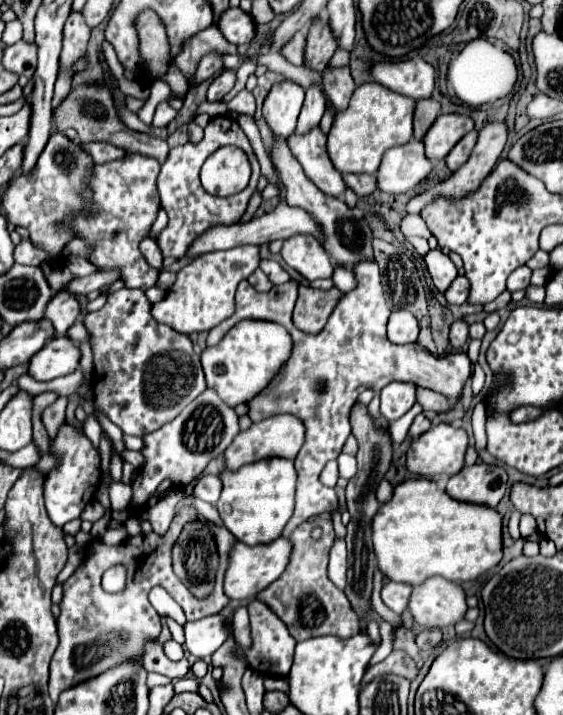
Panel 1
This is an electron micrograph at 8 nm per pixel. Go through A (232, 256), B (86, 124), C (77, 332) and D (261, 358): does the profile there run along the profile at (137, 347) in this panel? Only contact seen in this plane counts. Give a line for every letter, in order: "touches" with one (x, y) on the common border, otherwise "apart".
A: touches (165, 325)
B: apart
C: touches (87, 329)
D: touches (203, 371)

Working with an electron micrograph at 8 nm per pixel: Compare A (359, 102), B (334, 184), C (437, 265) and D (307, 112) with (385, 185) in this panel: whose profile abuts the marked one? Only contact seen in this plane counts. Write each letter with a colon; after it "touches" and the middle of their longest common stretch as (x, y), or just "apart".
A: touches (389, 149)
B: apart
C: apart
D: apart

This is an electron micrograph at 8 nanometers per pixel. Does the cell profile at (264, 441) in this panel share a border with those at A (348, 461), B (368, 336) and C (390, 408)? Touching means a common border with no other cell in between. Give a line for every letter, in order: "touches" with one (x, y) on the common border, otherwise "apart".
A: apart
B: touches (291, 414)
C: apart

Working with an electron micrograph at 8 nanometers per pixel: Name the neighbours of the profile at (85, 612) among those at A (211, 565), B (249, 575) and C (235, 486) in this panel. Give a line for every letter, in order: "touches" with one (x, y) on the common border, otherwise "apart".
A: touches (175, 573)
B: touches (225, 572)
C: touches (230, 532)

